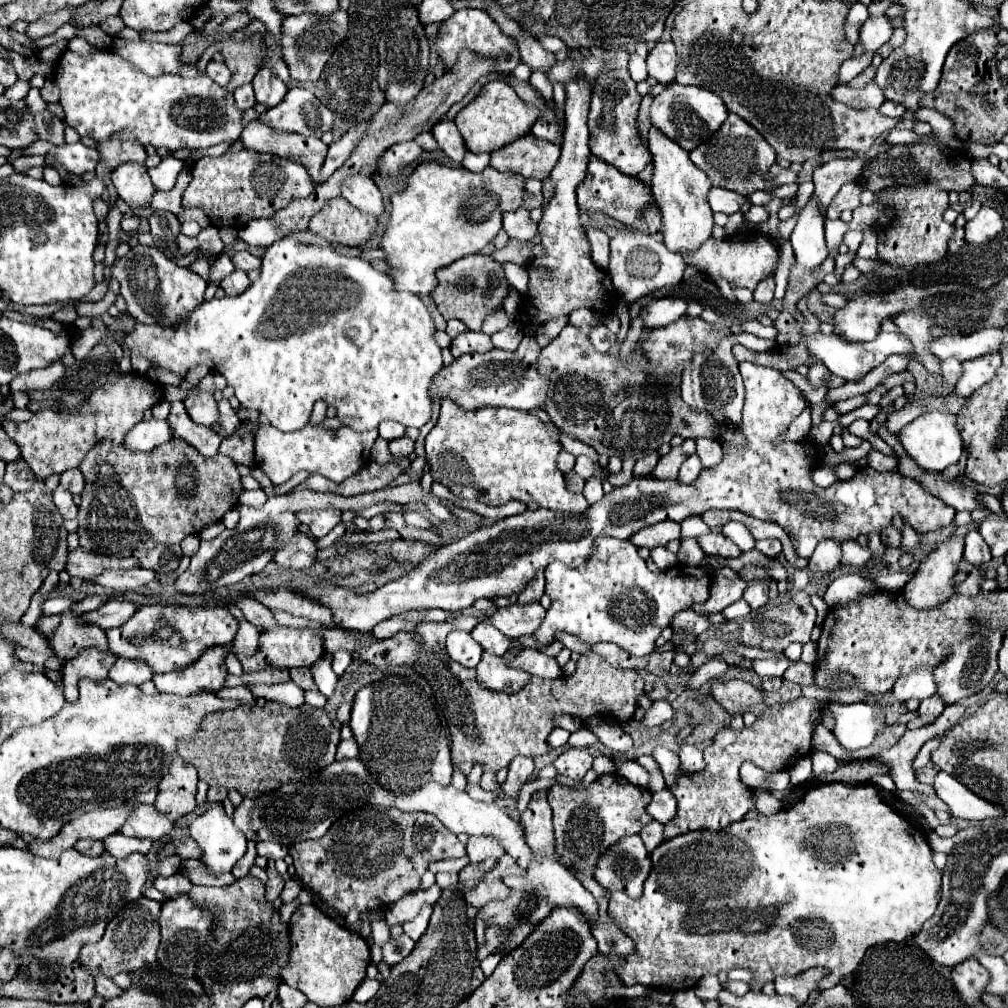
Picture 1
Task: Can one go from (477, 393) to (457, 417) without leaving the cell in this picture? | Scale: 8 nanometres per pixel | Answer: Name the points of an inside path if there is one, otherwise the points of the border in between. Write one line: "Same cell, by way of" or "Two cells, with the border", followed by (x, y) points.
Two cells, with the border (442, 401), (446, 399), (453, 400), (455, 404), (468, 411), (475, 411), (487, 406), (529, 411)

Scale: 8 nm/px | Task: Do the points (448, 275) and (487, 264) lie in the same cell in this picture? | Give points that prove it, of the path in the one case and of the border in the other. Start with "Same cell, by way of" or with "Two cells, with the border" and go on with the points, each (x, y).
Same cell, by way of (468, 272)

